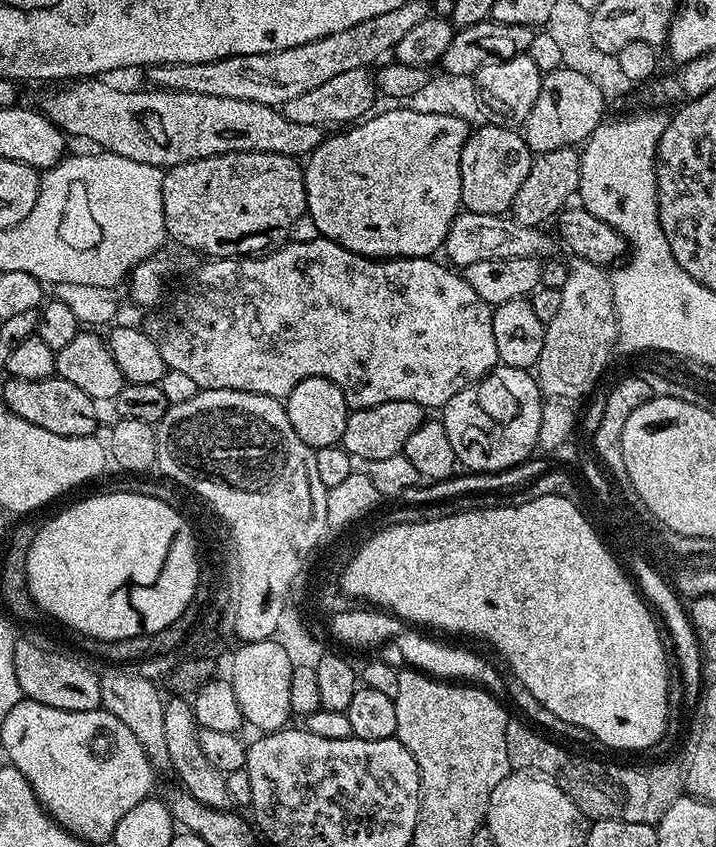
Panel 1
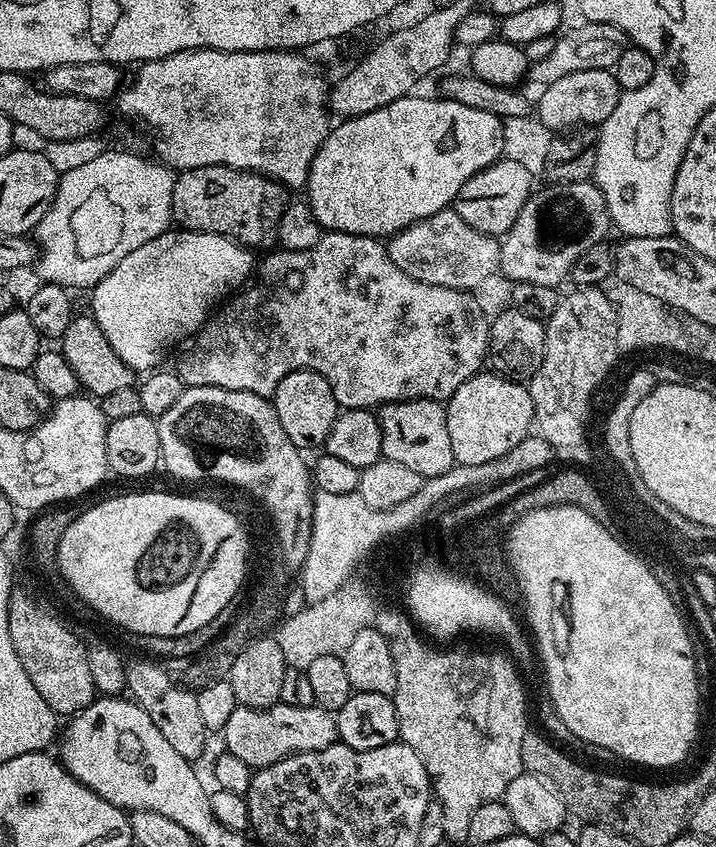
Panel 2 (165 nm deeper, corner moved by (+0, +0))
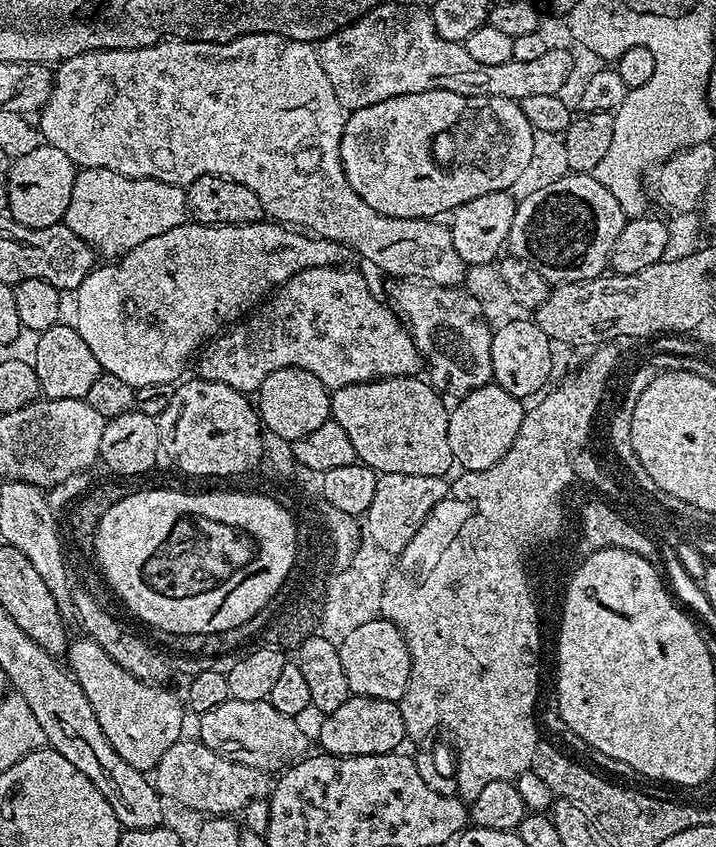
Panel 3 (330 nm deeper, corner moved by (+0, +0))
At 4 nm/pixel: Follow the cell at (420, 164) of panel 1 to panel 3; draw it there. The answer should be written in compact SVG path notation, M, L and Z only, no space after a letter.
M426 90L422 94L402 94L398 98L386 98L386 102L378 102L374 106L355 109L344 121L340 157L350 186L354 186L358 198L362 198L362 202L366 202L366 206L374 206L374 210L378 210L378 214L386 214L390 218L427 220L443 217L443 212L444 215L451 213L452 209L470 202L470 198L478 198L482 194L491 192L511 190L514 182L526 170L526 166L530 165L531 155L534 153L534 136L534 129L515 100L494 98L493 96L463 96L454 94L450 90Z

